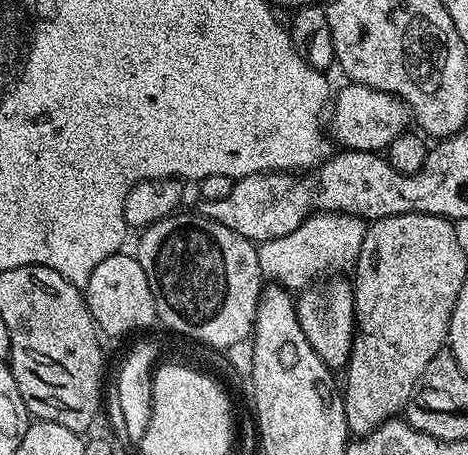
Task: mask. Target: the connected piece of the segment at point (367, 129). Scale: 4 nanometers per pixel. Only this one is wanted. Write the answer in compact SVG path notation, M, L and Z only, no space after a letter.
M348 83L346 87L334 93L329 108L329 132L334 143L353 152L386 153L389 145L408 131L407 105L393 94L373 90L364 84Z

